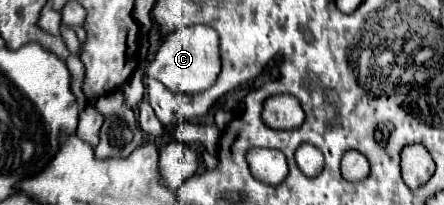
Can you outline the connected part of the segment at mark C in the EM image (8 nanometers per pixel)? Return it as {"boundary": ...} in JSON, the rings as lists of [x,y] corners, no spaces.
{"boundary":[[[188,26],[170,34],[154,60],[146,64],[142,70],[150,78],[156,78],[164,86],[188,86],[194,90],[204,90],[212,86],[220,72],[220,54],[218,54],[218,34],[210,26]]]}

